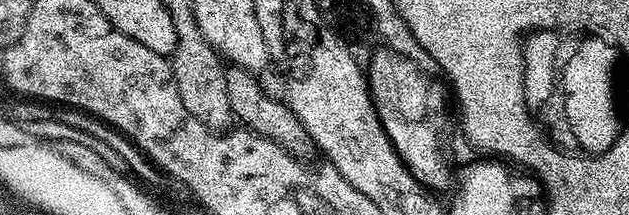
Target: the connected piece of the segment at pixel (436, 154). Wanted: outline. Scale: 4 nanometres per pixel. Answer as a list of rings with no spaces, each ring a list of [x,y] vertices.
[[[379,47],[365,69],[371,101],[407,170],[429,191],[445,188],[451,179],[447,157],[447,105],[442,87],[425,77],[420,66],[386,47]]]

